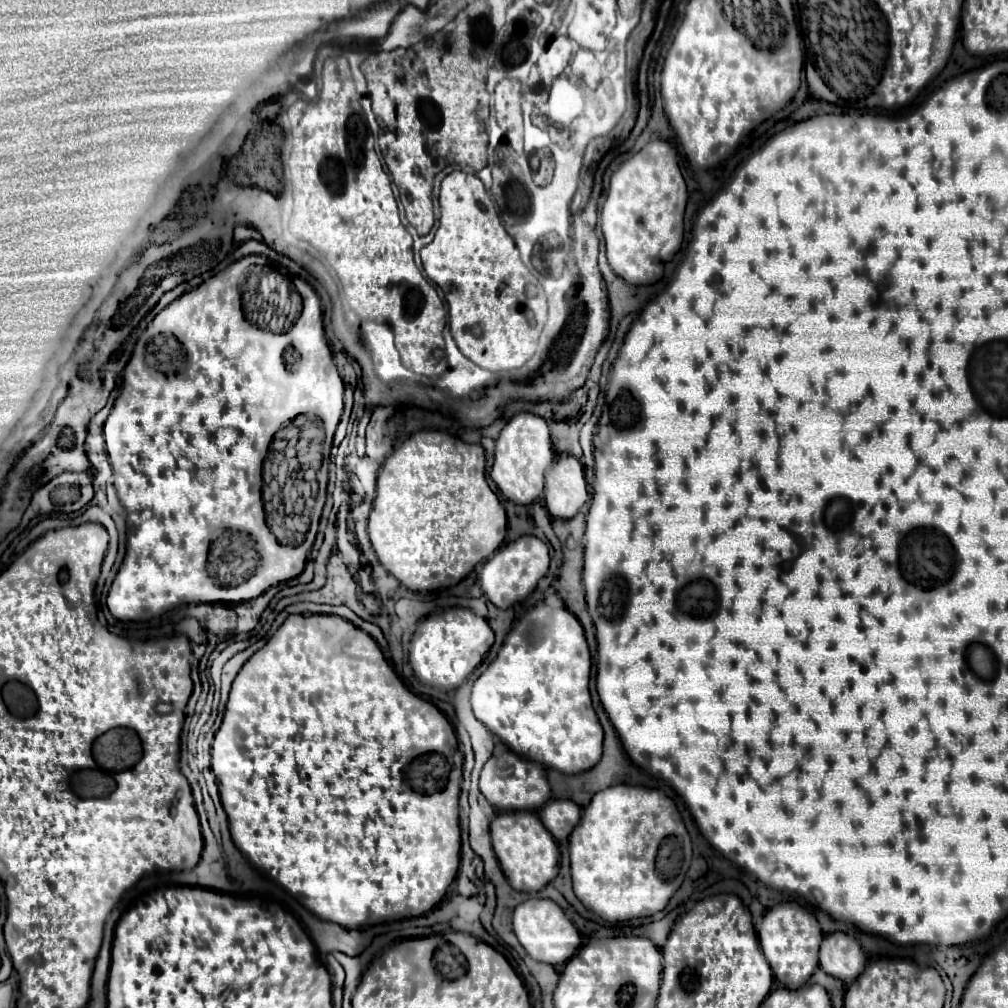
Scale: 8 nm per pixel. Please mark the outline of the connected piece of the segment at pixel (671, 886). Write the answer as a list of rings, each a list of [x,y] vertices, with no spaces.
[[[615,785],[593,795],[569,837],[569,853],[577,899],[601,919],[615,923],[665,909],[687,875],[691,839],[675,803],[663,791]]]

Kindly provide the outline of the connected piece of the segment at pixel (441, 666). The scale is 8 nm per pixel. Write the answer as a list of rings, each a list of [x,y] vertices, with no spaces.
[[[455,607],[429,615],[417,625],[417,631],[411,639],[409,663],[421,683],[439,689],[455,689],[465,683],[469,673],[482,663],[491,645],[493,631],[487,621],[475,615],[471,609]]]

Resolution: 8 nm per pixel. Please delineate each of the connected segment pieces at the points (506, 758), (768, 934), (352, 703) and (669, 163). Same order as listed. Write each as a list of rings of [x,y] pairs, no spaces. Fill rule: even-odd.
[[[513,751],[493,755],[485,763],[481,771],[481,779],[479,779],[479,789],[493,807],[505,809],[505,811],[535,811],[551,795],[549,783],[545,779],[545,769],[535,761],[515,755]]]
[[[779,903],[767,911],[763,923],[759,927],[759,943],[761,949],[775,973],[775,979],[783,983],[787,989],[799,989],[809,981],[815,967],[819,965],[819,943],[823,939],[823,931],[813,913],[803,909],[799,903]]]
[[[289,615],[285,623],[277,629],[277,633],[267,641],[267,645],[259,649],[241,667],[239,675],[235,677],[223,723],[215,733],[211,755],[213,755],[211,769],[217,777],[221,803],[229,817],[229,829],[235,845],[255,867],[267,871],[287,891],[291,891],[293,895],[305,897],[305,903],[311,905],[307,909],[315,913],[319,919],[333,921],[347,929],[357,929],[365,923],[381,923],[385,919],[419,917],[431,911],[443,899],[449,885],[453,883],[457,875],[459,851],[461,851],[457,807],[459,807],[461,775],[463,775],[463,755],[457,749],[454,728],[435,705],[413,695],[413,692],[401,683],[401,679],[393,673],[393,669],[385,661],[377,643],[365,631],[357,629],[351,621],[345,621],[343,617],[333,617],[333,615],[307,615],[307,617]],[[411,759],[415,761],[409,765],[405,779],[415,791],[403,781],[403,767]]]
[[[651,141],[639,153],[629,157],[611,175],[609,193],[601,211],[601,229],[607,243],[607,261],[611,269],[631,285],[651,285],[661,279],[663,267],[679,251],[683,243],[683,213],[687,205],[687,187],[677,165],[677,151],[673,161],[673,147],[667,141]]]

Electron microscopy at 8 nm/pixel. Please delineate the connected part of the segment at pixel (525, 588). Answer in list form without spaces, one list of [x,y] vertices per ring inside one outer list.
[[[523,535],[517,541],[499,547],[497,553],[483,563],[479,573],[481,589],[495,607],[507,609],[513,603],[523,601],[537,587],[537,581],[547,573],[547,569],[549,569],[547,545],[535,535]]]

